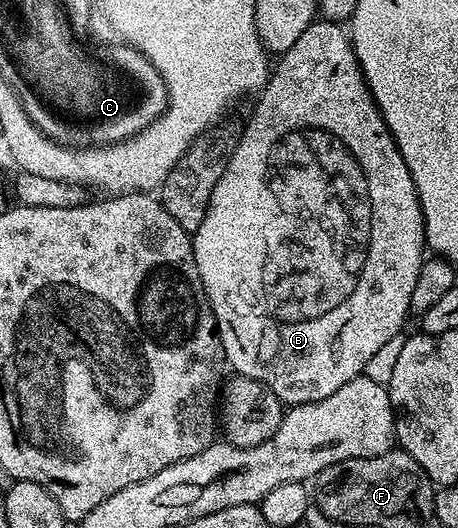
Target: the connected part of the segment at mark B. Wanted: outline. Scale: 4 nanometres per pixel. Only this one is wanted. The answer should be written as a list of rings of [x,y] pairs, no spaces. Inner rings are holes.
[[[328,21],[310,24],[295,45],[276,60],[255,102],[253,116],[245,132],[236,140],[225,172],[211,193],[206,215],[197,231],[192,232],[195,265],[203,281],[205,296],[215,313],[217,332],[228,366],[238,375],[246,375],[268,385],[282,404],[323,401],[323,397],[331,397],[335,389],[340,389],[347,385],[347,381],[362,374],[371,357],[387,341],[391,341],[391,337],[402,334],[405,315],[410,314],[411,293],[415,289],[415,281],[419,281],[421,265],[427,258],[425,218],[419,205],[415,181],[411,181],[411,173],[407,169],[407,161],[403,161],[403,153],[399,153],[377,103],[371,97],[361,66],[357,64],[353,44],[338,24]]]

